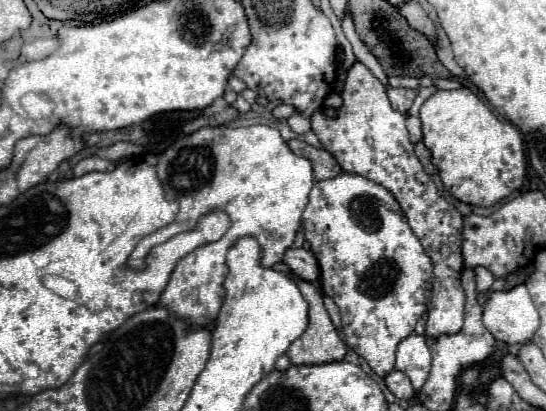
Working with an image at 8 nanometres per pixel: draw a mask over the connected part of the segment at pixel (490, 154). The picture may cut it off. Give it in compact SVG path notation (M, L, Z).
M467 88L459 90L437 90L423 106L421 106L421 122L423 122L423 142L433 154L433 164L439 168L441 180L449 194L461 202L471 206L495 206L499 200L507 198L511 192L519 190L525 180L527 160L523 150L521 132L511 122L501 122L493 116L493 112Z

